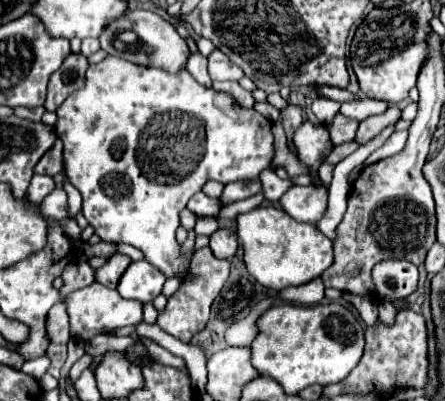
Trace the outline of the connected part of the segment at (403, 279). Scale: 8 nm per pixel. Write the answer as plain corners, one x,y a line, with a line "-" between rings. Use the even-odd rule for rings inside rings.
390,259
380,261
372,269
374,293
380,301
396,301
416,291
418,269
410,261

